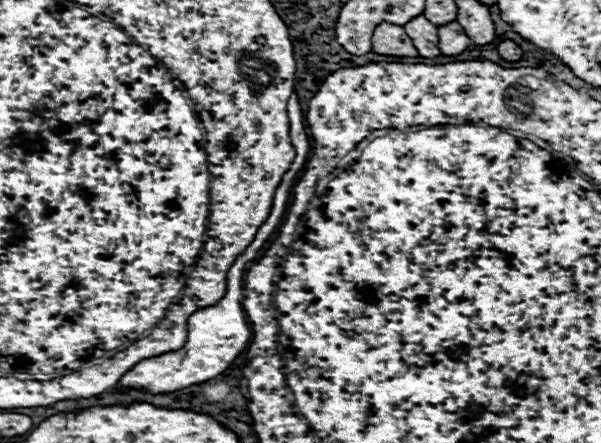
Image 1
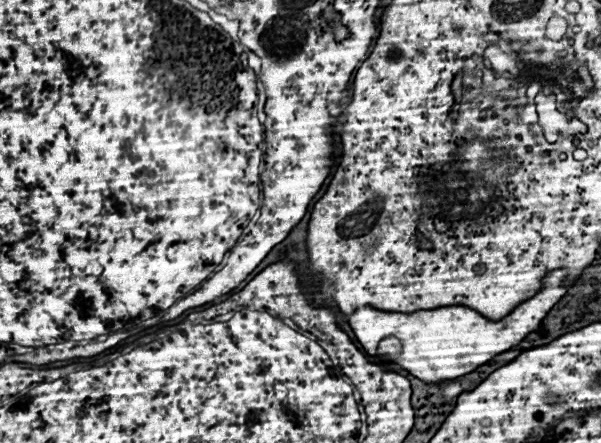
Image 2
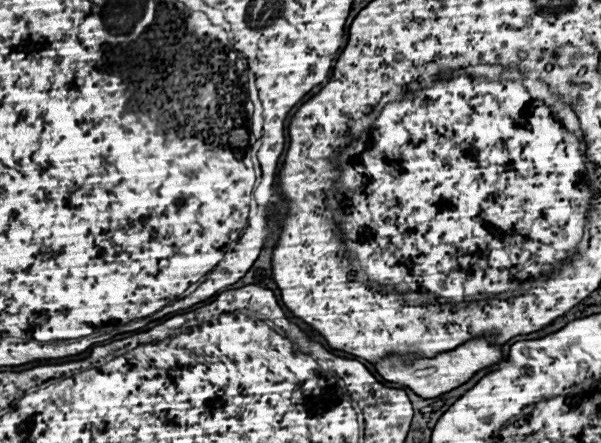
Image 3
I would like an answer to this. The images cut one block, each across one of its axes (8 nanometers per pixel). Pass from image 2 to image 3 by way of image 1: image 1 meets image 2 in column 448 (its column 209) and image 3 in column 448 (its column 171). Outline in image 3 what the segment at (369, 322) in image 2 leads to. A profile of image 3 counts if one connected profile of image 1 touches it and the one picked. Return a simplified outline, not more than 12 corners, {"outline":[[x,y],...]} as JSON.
{"outline":[[466,342],[434,358],[376,362],[384,380],[436,398],[498,364],[500,346]]}

